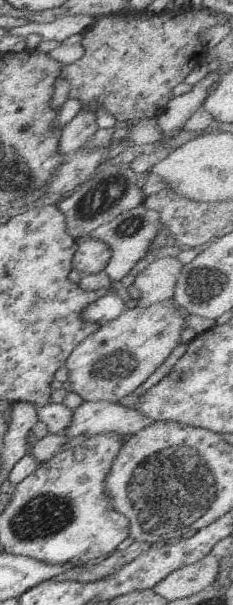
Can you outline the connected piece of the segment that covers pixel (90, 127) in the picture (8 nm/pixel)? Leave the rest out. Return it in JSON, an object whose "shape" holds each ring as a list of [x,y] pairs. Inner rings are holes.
{"shape":[[[92,108],[80,111],[67,123],[67,126],[64,128],[64,133],[60,135],[58,151],[60,151],[62,155],[70,157],[82,145],[88,143],[98,130],[96,118],[96,110]]]}

